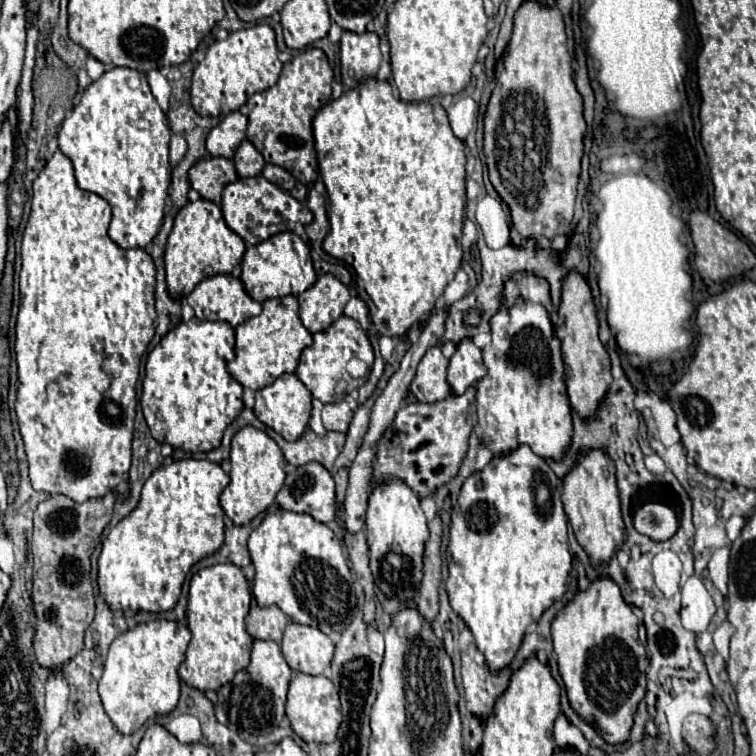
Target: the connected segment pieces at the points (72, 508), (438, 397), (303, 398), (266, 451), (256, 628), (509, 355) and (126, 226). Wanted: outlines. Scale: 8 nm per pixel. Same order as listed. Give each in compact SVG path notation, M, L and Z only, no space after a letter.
M117 495L85 503L69 501L69 497L49 497L35 509L35 529L31 539L33 551L33 607L37 615L35 655L43 667L67 663L81 651L83 633L95 615L95 597L91 587L89 557L101 541L101 533L111 521Z
M437 345L423 355L417 375L409 387L419 403L437 403L451 395L451 385L447 383L447 365L449 361Z
M285 373L275 383L267 385L265 389L255 391L255 415L259 421L263 421L267 427L277 431L287 441L297 441L309 427L311 419L311 393L309 389L297 379L297 375Z
M243 427L231 441L231 481L219 497L219 503L225 515L235 525L247 525L253 517L263 513L277 497L285 483L285 459L281 457L281 449L277 443L255 427Z
M253 605L253 609L247 615L247 633L253 639L281 643L287 623L289 623L289 617L279 607L273 605L273 607L263 609L263 607Z
M515 273L503 287L501 291L501 307L499 311L491 317L489 325L491 325L491 337L493 337L493 343L491 347L485 347L483 349L483 363L485 363L485 369L487 369L487 375L483 379L477 381L477 425L481 427L483 431L483 437L487 439L487 447L495 453L495 455L501 455L503 451L509 451L509 449L515 449L517 445L521 443L527 443L533 453L541 455L541 457L553 457L553 459L559 459L563 455L563 451L569 447L571 443L571 433L573 433L573 425L571 425L571 409L569 409L569 395L567 395L567 389L565 389L565 381L563 381L563 361L561 361L561 353L559 353L559 343L557 347L551 347L553 345L553 323L551 323L551 317L549 317L549 311L551 311L553 303L551 303L551 297L549 297L549 283L543 279L543 277L537 277L533 273Z
M111 67L97 81L93 81L81 95L81 101L65 117L59 131L59 149L71 159L75 167L77 185L85 191L97 193L107 199L113 209L113 219L109 225L109 237L121 249L147 249L157 235L163 221L163 207L167 201L167 189L171 179L169 169L169 121L167 115L155 103L155 97L149 89L147 77L129 67Z

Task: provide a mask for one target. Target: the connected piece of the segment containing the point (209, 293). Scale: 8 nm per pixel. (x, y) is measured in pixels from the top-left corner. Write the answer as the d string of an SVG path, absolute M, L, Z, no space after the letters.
M215 275L201 281L187 295L195 317L201 321L225 321L231 327L261 313L261 303L253 301L241 281L233 275Z

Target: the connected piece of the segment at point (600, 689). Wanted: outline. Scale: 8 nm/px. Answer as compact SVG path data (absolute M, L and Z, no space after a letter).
M597 577L557 613L551 623L553 647L559 673L565 681L571 707L597 727L611 745L629 739L633 713L645 697L647 649L637 633L639 619L623 599L619 585L611 577Z

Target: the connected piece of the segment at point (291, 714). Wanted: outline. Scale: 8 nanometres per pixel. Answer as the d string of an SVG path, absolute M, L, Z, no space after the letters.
M295 673L289 695L287 695L287 717L291 721L293 731L305 743L333 743L337 737L337 729L341 725L341 701L339 693L327 677L309 677L303 673Z

